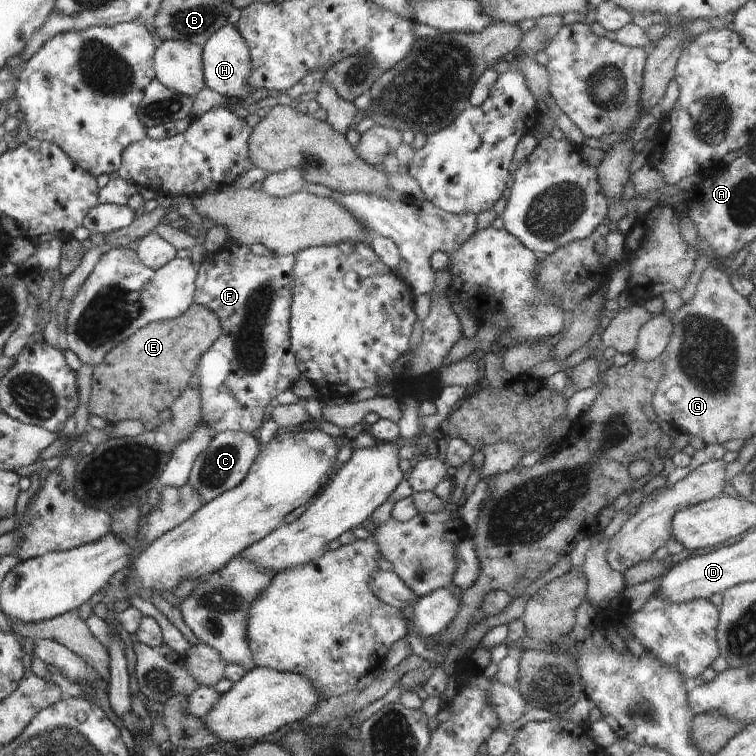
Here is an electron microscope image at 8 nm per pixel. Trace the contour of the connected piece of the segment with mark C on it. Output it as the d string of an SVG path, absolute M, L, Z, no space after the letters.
M235 431L216 433L206 450L196 456L188 484L204 503L208 503L216 496L238 487L245 480L252 464L257 460L259 450L255 434Z

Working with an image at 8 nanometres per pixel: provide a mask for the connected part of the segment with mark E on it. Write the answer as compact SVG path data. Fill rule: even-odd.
M193 303L188 311L170 321L148 324L130 336L125 342L114 346L103 362L94 366L92 392L88 400L88 412L96 420L115 426L124 420L139 420L144 425L146 420L158 420L162 408L170 408L166 398L179 398L188 388L189 379L197 372L199 359L214 345L222 333L220 320L206 306ZM158 372L158 396L162 402L150 404L148 384L156 386ZM146 378L148 382L142 382ZM130 388L130 390L128 390Z

